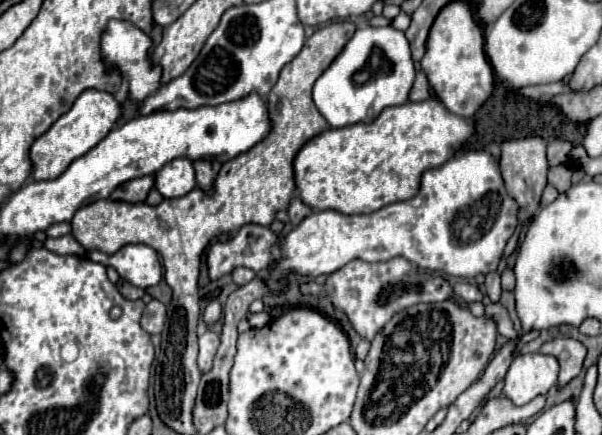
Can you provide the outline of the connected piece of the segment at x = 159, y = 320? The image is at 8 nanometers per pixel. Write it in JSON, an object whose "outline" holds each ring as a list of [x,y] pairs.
{"outline":[[[151,300],[141,316],[141,326],[149,334],[159,334],[163,330],[163,324],[165,324],[165,304],[161,304],[159,300]]]}

